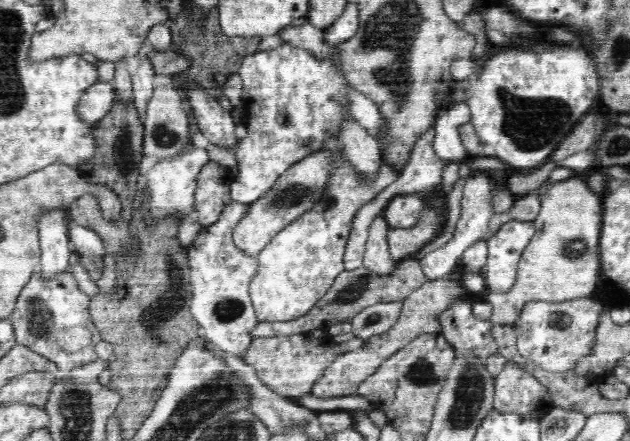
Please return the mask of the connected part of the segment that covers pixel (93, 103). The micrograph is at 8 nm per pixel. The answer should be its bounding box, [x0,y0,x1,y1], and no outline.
[78,80,114,125]

